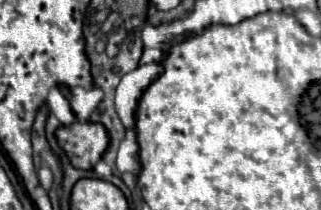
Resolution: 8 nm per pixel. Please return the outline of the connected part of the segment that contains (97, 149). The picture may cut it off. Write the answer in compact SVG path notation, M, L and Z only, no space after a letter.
M75 121L57 129L57 141L75 169L89 171L109 147L109 133L101 123Z

